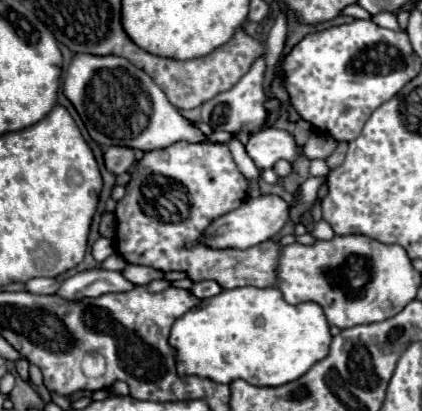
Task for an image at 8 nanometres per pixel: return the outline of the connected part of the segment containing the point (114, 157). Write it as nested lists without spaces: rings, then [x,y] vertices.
[[[107,147],[103,153],[103,163],[111,175],[121,175],[135,163],[133,149],[129,149],[129,147]]]

